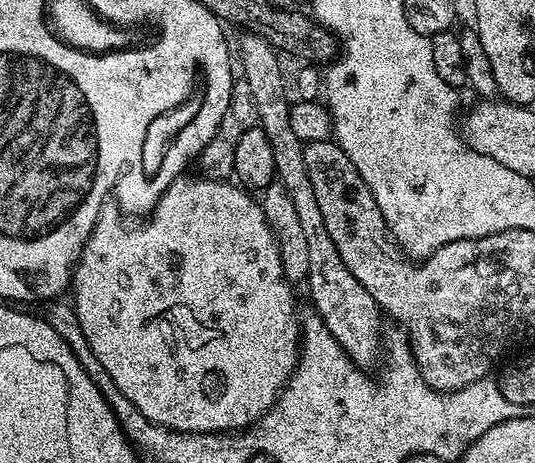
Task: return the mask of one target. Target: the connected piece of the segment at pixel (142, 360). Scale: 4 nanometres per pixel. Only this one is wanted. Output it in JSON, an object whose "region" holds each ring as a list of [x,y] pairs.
{"region":[[[192,174],[179,175],[161,191],[150,217],[141,221],[144,222],[142,224],[128,224],[117,207],[103,207],[78,258],[72,283],[72,304],[90,351],[104,365],[104,370],[121,394],[127,396],[149,422],[158,426],[182,433],[231,433],[247,429],[275,404],[297,366],[301,350],[301,327],[292,292],[294,288],[283,274],[279,246],[269,224],[264,220],[261,203],[251,198],[243,187],[226,180],[194,177]]]}

